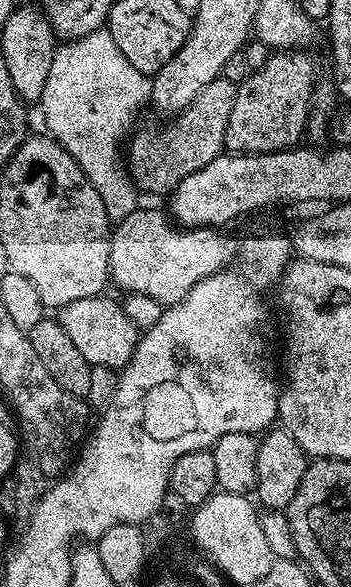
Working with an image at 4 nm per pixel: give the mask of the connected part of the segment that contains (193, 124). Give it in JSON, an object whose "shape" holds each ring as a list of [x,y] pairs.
{"shape":[[[219,76],[199,94],[184,113],[178,113],[162,129],[141,129],[127,141],[127,168],[133,184],[142,194],[172,194],[187,175],[207,167],[211,159],[220,157],[225,149],[225,132],[233,105],[237,101],[237,85]]]}

